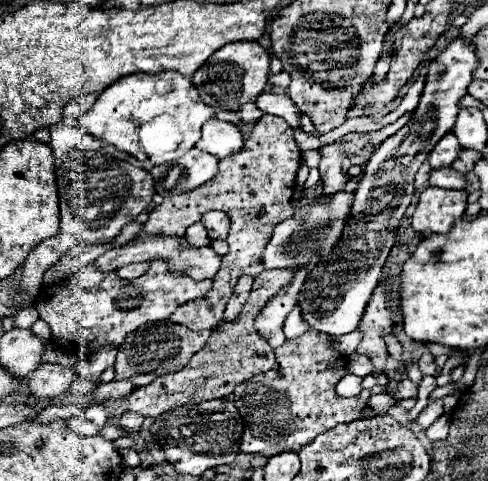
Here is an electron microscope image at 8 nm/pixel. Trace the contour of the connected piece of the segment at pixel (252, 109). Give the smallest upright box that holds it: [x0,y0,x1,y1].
[238,104,262,124]

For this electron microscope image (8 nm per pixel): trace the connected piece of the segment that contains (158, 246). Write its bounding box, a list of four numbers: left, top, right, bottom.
[96,236,220,280]

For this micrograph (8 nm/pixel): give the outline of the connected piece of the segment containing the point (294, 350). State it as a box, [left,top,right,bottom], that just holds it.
[234,330,370,458]

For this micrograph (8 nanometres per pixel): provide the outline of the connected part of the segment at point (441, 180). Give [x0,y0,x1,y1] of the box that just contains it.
[430,168,466,190]

